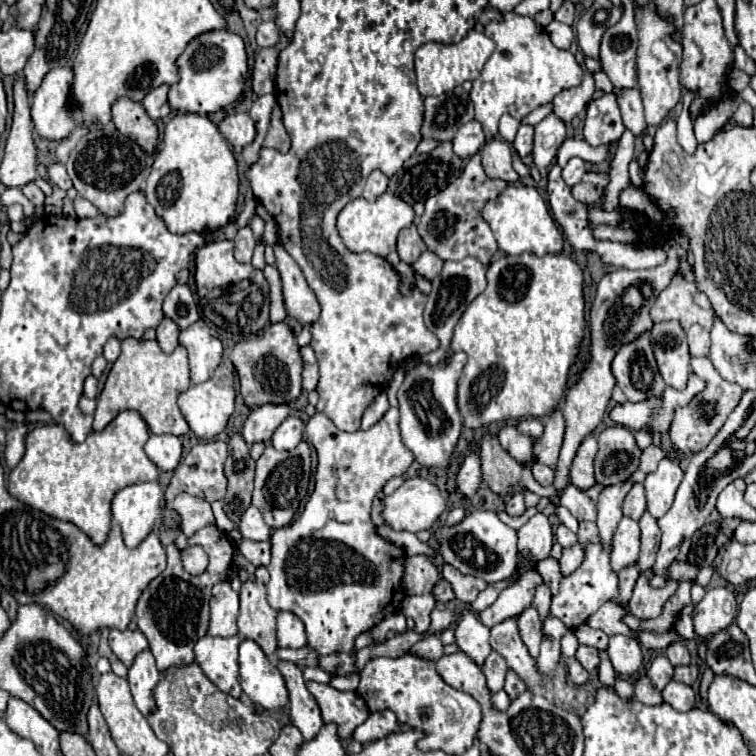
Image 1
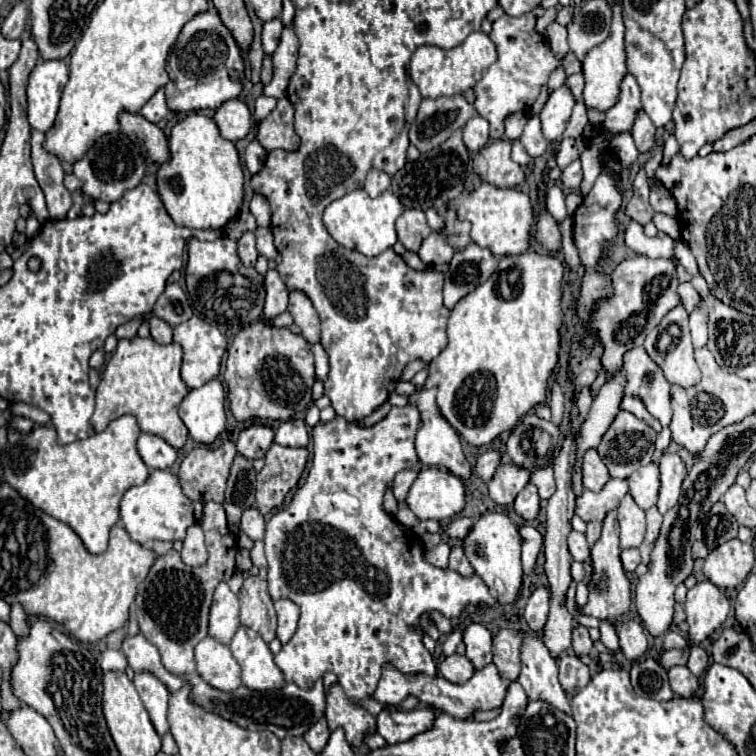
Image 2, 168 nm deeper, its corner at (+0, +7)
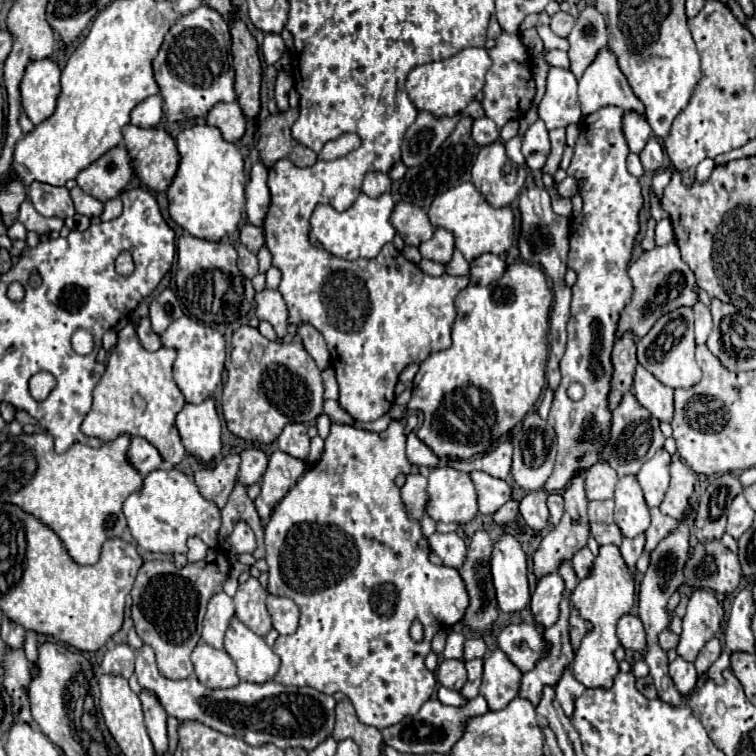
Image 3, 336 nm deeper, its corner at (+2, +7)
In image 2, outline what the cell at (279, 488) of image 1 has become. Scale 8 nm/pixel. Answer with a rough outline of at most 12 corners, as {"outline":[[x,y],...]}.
{"outline":[[306,448],[266,452],[258,474],[256,508],[270,516],[298,484]]}

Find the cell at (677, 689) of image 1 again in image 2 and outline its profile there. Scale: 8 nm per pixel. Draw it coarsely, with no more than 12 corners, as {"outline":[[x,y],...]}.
{"outline":[[672,666],[668,676],[672,690],[690,698],[698,678],[686,666]]}

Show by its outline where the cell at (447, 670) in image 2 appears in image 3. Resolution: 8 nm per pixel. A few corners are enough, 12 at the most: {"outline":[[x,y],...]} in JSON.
{"outline":[[440,660],[436,678],[460,690],[466,682],[462,660]]}

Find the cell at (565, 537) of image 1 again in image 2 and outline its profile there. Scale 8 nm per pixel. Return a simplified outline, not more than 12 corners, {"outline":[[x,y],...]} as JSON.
{"outline":[[570,532],[568,548],[576,562],[590,558],[586,536]]}

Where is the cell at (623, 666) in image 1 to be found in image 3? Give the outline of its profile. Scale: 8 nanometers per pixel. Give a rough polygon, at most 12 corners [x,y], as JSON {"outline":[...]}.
{"outline":[[622,616],[618,638],[626,650],[642,652],[646,632],[638,616]]}

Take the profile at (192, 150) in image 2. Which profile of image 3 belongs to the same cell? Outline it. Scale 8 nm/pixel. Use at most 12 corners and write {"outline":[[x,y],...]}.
{"outline":[[214,126],[176,136],[180,166],[166,196],[196,238],[238,230],[240,150]]}

